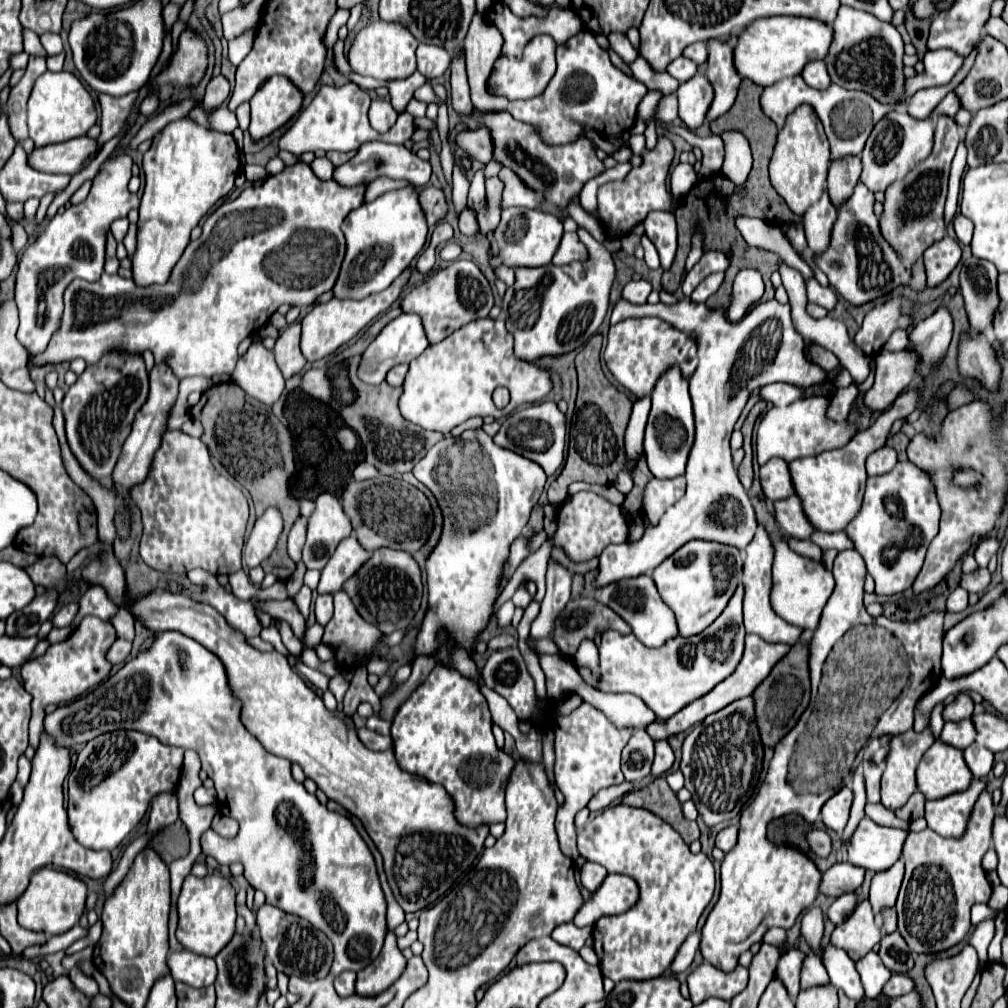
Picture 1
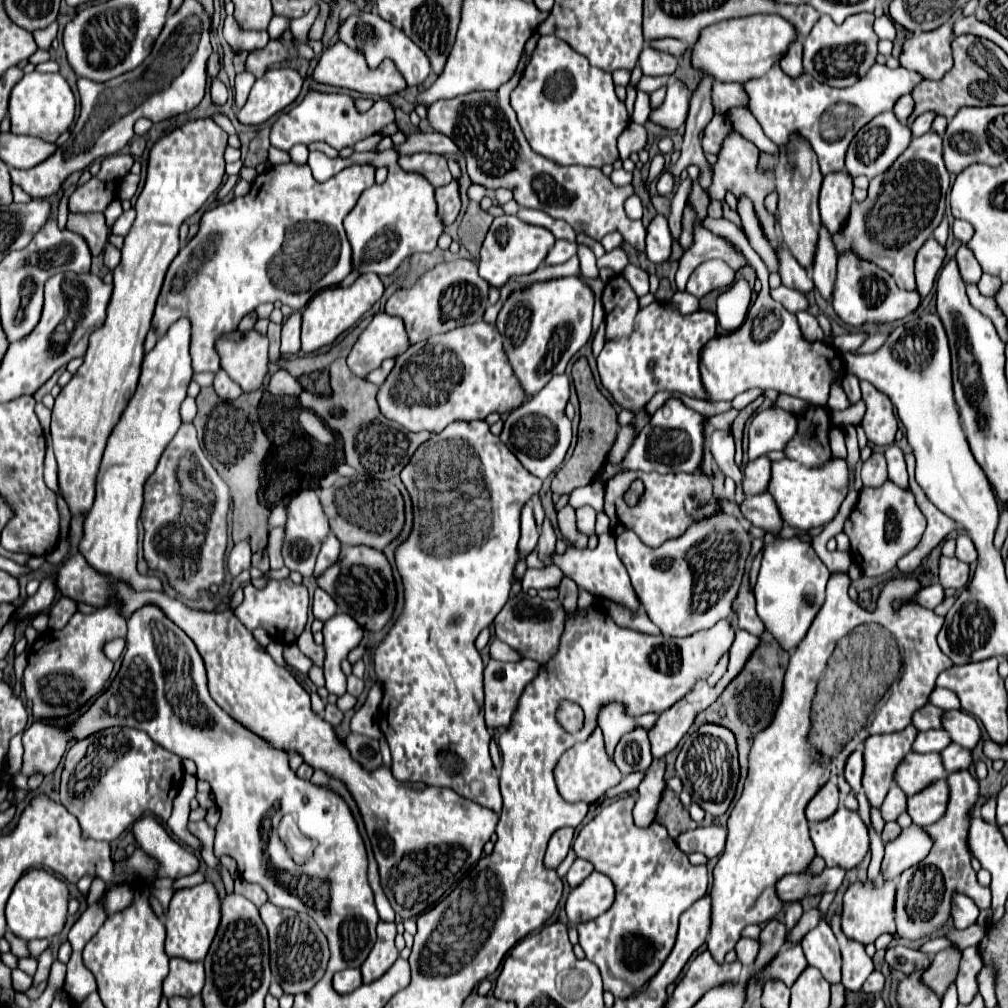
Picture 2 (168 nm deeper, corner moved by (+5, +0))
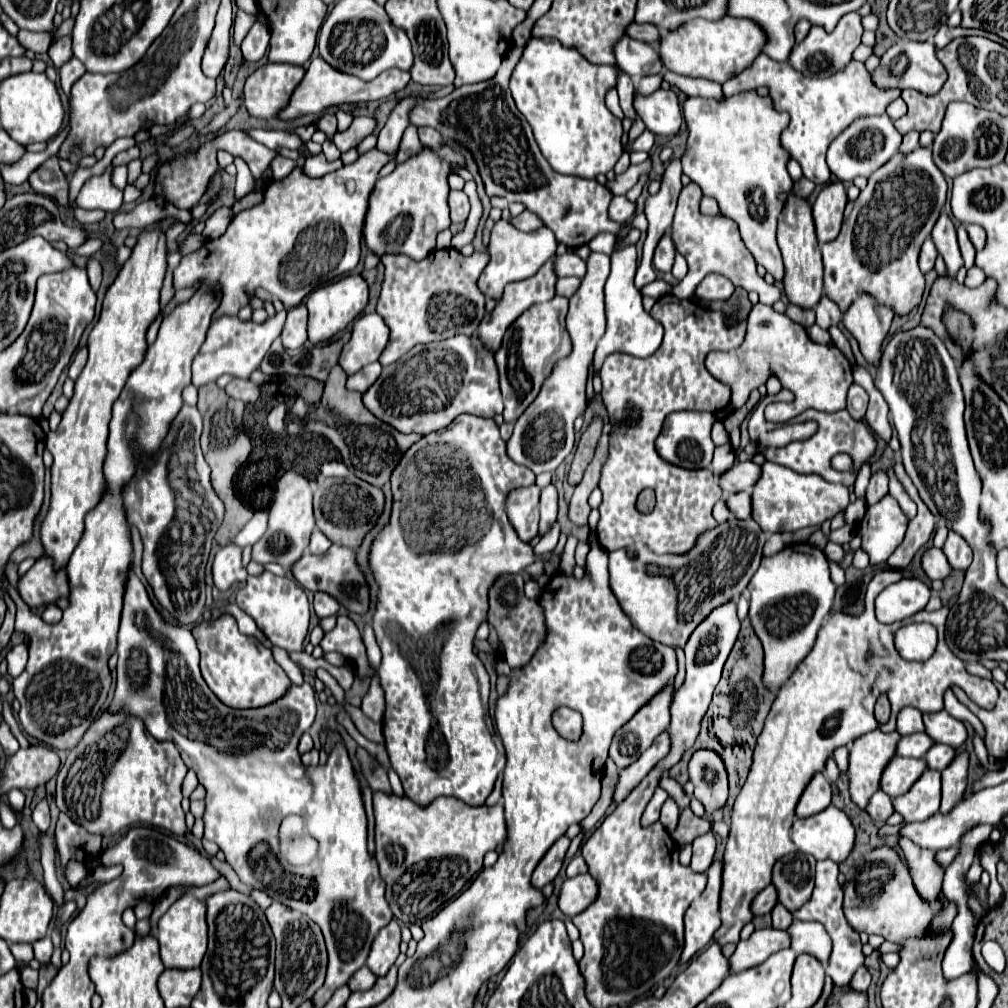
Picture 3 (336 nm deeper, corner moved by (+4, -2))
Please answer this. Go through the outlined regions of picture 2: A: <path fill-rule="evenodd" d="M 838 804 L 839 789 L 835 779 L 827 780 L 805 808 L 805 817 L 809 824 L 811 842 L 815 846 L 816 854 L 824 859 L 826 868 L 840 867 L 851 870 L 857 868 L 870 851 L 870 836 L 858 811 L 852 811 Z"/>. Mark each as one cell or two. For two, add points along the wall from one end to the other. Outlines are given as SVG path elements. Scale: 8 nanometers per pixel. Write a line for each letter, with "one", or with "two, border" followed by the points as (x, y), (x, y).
A: two, border (838, 806), (825, 819), (809, 824)

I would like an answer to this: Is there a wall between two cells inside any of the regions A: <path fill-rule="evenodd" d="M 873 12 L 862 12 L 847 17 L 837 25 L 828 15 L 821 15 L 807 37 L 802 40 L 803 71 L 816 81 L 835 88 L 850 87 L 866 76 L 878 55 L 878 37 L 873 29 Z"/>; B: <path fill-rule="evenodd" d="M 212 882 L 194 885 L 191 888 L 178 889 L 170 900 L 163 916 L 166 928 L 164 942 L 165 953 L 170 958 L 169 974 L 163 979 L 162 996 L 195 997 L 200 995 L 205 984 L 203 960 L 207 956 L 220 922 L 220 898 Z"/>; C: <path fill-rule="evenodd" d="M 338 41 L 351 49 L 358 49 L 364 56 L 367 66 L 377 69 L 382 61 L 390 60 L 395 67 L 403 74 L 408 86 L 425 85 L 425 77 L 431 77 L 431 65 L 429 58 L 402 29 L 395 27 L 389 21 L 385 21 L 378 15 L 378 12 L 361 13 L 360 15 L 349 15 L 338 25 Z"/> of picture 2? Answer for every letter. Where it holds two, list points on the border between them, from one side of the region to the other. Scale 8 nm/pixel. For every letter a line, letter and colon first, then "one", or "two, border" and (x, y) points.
A: one
B: two, border (170, 958), (177, 957), (184, 960), (201, 962)
C: one

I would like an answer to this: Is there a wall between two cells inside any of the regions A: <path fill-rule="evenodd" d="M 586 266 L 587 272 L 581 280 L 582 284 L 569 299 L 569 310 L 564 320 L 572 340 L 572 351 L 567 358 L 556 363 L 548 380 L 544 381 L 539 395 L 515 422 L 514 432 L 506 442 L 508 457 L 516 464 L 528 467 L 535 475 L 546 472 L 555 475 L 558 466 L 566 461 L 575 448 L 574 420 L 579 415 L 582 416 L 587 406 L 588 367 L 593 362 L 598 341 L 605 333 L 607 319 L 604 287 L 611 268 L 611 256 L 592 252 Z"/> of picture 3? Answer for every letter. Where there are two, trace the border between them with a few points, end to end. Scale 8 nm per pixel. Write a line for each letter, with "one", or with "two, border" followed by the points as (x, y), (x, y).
A: one

